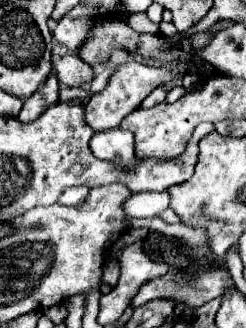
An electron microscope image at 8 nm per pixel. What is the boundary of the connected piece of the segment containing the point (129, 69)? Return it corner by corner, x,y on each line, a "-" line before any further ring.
127,60
117,66
117,70
109,78
107,86
85,104
85,122
93,128
93,132
105,132
105,130
117,128
127,114
131,114
133,110
137,110
141,106
141,102
149,96
149,92
153,88
157,88
169,80
173,80
173,74
167,72
167,68
149,68
135,60

